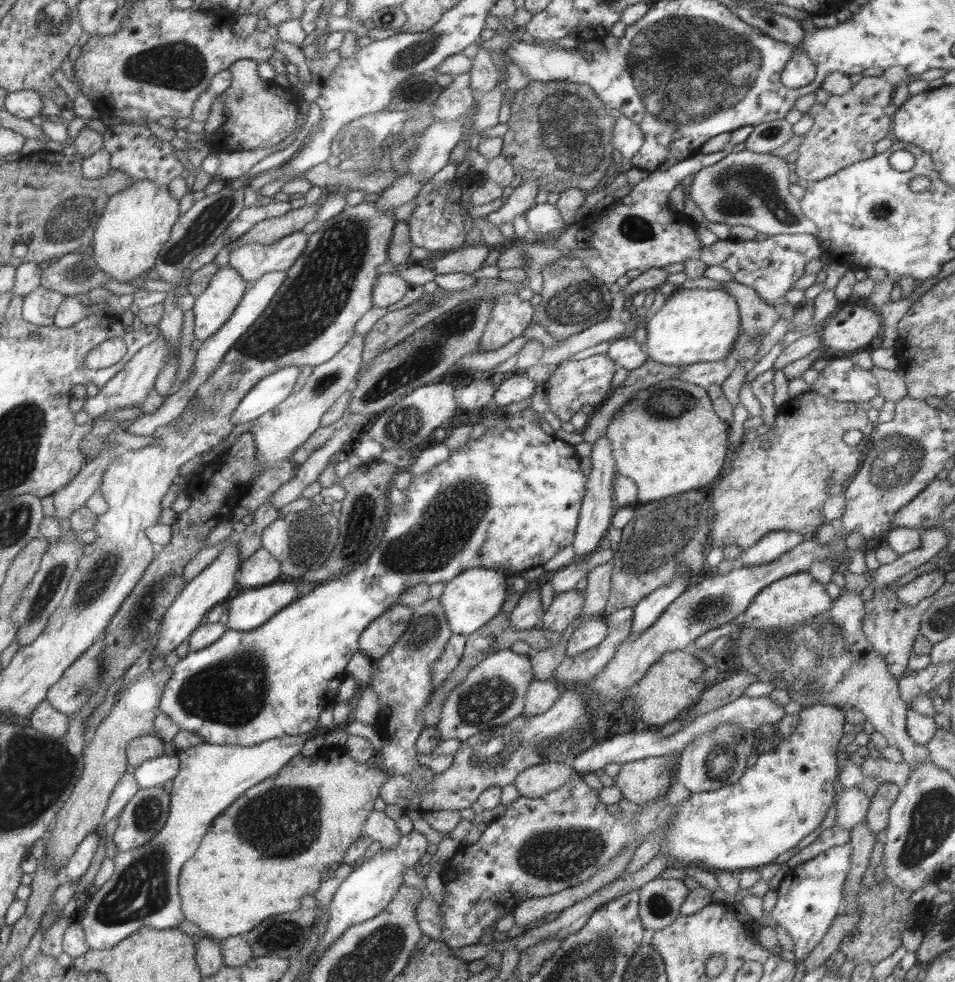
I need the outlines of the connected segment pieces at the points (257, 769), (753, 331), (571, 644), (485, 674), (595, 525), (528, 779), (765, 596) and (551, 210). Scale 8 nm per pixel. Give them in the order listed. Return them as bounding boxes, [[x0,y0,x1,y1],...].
[[79,736,302,950],[721,281,781,337],[566,616,607,656],[434,649,534,742],[571,436,616,559],[513,761,574,799],[740,571,833,632],[524,204,565,237]]

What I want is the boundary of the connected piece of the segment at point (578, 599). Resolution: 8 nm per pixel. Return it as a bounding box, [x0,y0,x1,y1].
[542,588,584,633]

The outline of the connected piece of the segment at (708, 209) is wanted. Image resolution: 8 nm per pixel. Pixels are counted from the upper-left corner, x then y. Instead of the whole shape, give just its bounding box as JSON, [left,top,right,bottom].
[686,149,817,238]

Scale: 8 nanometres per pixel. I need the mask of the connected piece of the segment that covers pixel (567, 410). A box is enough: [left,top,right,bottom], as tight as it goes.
[543,353,617,423]

